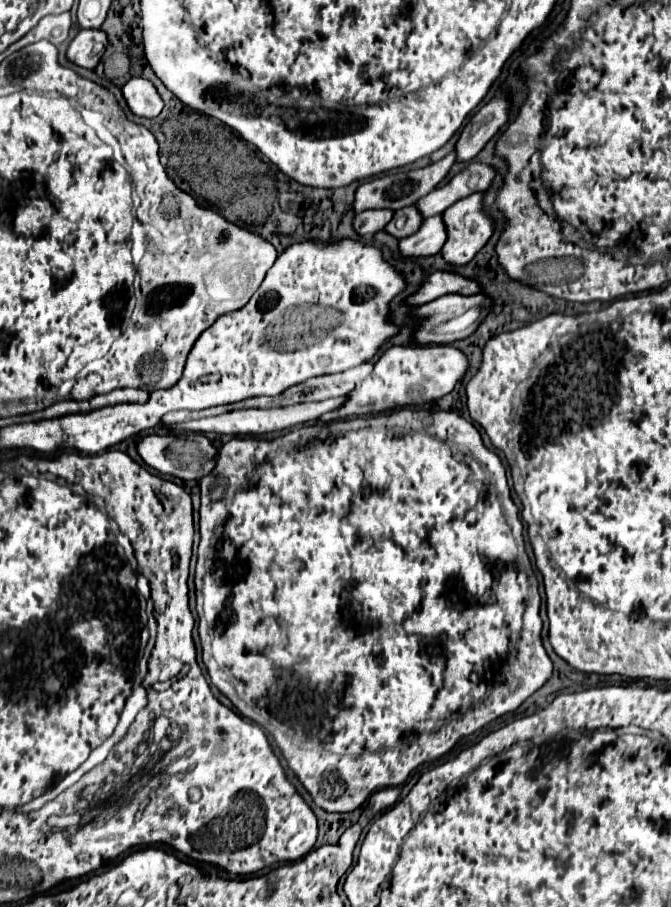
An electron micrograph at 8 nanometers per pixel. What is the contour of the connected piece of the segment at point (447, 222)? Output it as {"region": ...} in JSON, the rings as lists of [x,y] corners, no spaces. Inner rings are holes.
{"region":[[[482,192],[466,196],[466,200],[458,200],[442,216],[448,238],[440,256],[452,266],[468,264],[494,232],[492,220],[482,212],[482,196]]]}

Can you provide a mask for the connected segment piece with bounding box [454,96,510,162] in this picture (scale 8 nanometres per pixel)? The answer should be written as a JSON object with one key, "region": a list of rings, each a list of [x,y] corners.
{"region":[[[496,96],[484,108],[480,108],[464,126],[456,142],[456,162],[470,162],[508,120],[508,110],[510,100],[506,96]]]}

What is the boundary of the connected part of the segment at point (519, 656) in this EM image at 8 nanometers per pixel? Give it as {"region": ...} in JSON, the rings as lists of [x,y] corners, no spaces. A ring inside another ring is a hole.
{"region":[[[400,408],[400,410],[392,410],[390,414],[374,414],[368,418],[336,420],[336,422],[302,426],[302,428],[292,430],[284,436],[278,436],[270,442],[254,440],[254,438],[232,438],[218,450],[214,470],[208,476],[200,478],[199,532],[200,542],[197,549],[196,576],[194,576],[196,612],[198,612],[198,620],[200,620],[198,632],[200,632],[202,660],[204,660],[204,664],[208,660],[208,674],[212,678],[212,684],[220,690],[220,694],[224,694],[234,704],[234,708],[244,718],[256,722],[268,734],[272,734],[288,768],[294,772],[298,782],[308,790],[314,804],[326,812],[352,812],[352,810],[360,808],[372,792],[382,790],[382,788],[390,788],[390,786],[400,786],[408,778],[408,774],[414,768],[418,768],[420,764],[440,758],[442,754],[450,752],[462,738],[484,728],[492,720],[496,720],[508,712],[514,712],[528,696],[532,696],[538,688],[542,688],[552,676],[552,660],[548,658],[548,654],[542,646],[541,596],[530,559],[526,556],[524,538],[522,538],[522,520],[518,518],[518,508],[510,498],[510,488],[506,482],[504,464],[494,452],[490,452],[484,446],[480,432],[455,411],[414,410],[414,412],[410,412],[410,408]],[[346,756],[354,756],[358,760],[346,762]]]}

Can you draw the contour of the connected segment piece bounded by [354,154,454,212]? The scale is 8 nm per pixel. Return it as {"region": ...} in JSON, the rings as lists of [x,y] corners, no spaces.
{"region":[[[448,154],[440,162],[434,162],[426,168],[420,170],[410,170],[410,172],[398,172],[398,174],[386,174],[380,178],[374,178],[370,182],[364,182],[356,190],[356,200],[354,200],[354,212],[364,212],[364,210],[374,210],[374,208],[390,208],[390,210],[400,210],[406,206],[412,206],[418,198],[426,196],[430,190],[434,190],[440,180],[448,174],[448,170],[454,164],[454,154]]]}

